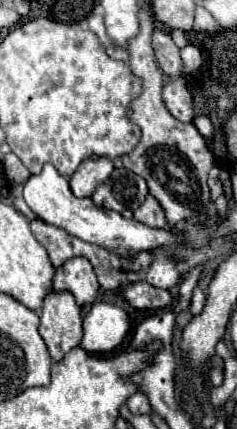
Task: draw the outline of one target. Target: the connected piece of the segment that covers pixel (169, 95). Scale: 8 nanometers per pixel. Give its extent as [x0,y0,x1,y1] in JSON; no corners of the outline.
[162,77,194,123]

